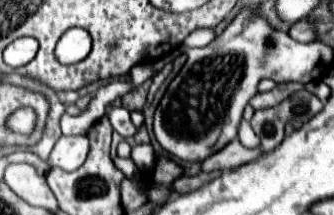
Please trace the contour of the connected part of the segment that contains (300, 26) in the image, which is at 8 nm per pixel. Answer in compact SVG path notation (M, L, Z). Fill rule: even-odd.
M297 22L295 28L289 30L289 34L295 40L299 40L299 42L311 42L311 40L315 40L315 32L313 32L313 28L311 28L309 22Z

